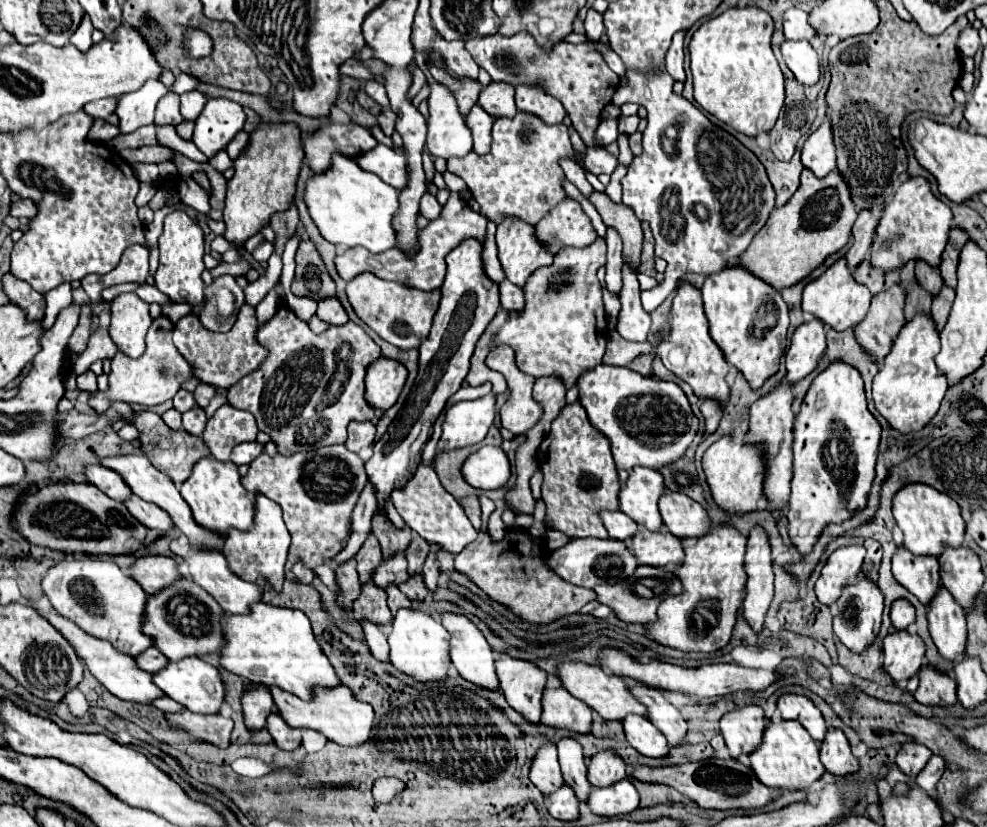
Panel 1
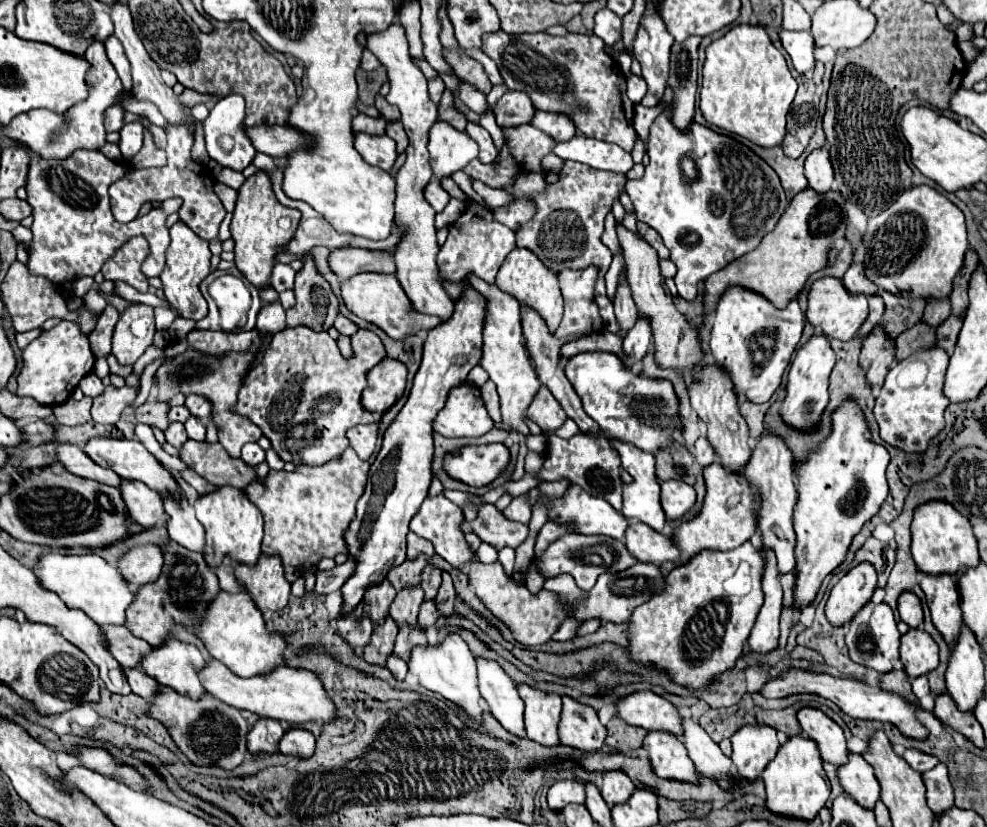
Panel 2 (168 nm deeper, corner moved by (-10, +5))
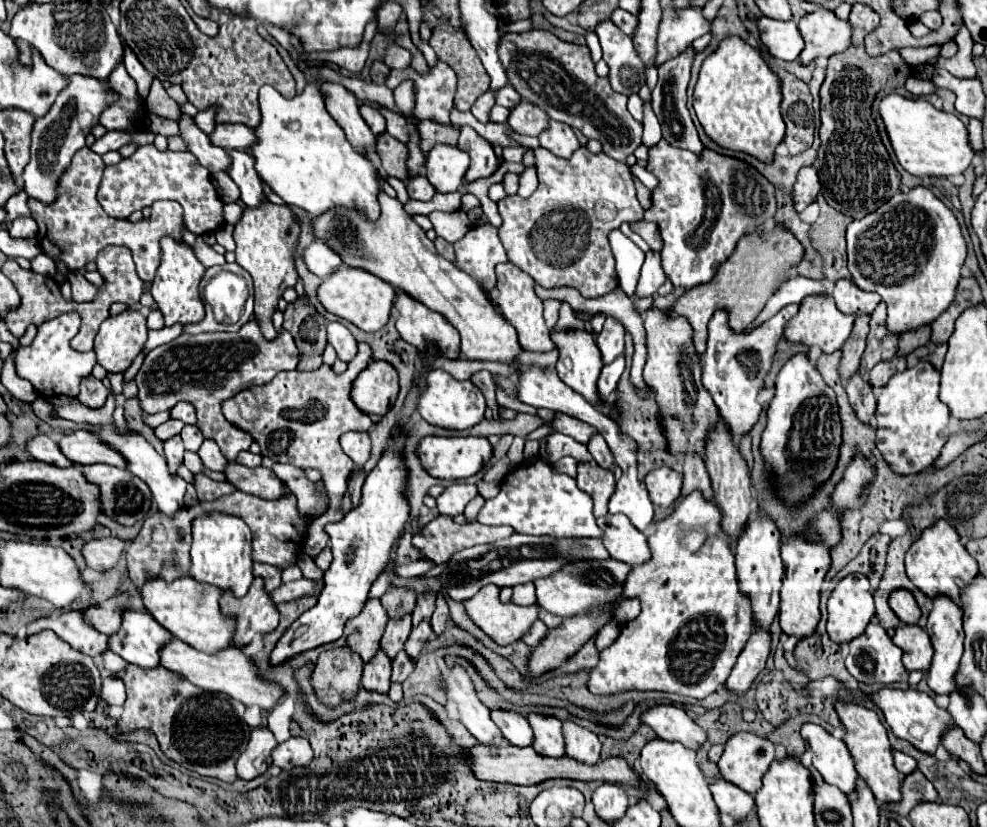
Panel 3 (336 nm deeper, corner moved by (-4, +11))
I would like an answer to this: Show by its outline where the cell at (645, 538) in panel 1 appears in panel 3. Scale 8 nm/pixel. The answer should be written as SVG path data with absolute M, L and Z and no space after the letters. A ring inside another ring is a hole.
M617 513L597 519L597 525L603 529L603 543L613 559L619 559L629 565L639 565L651 559L647 537L631 525L631 521Z

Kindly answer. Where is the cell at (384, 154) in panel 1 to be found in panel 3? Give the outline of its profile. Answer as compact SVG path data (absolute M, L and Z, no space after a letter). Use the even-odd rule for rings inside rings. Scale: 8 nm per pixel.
M323 83L321 85L329 115L339 123L339 127L345 131L347 141L361 153L373 155L377 147L377 137L371 133L363 117L359 115L357 97L347 91L343 85L337 83Z

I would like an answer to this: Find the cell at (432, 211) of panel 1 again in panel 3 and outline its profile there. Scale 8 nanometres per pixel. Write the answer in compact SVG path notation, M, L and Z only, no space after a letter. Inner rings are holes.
M417 175L417 177L409 179L407 191L409 191L409 197L417 199L417 201L431 201L433 195L437 193L437 189L433 189L433 185L429 183L429 179L425 175Z

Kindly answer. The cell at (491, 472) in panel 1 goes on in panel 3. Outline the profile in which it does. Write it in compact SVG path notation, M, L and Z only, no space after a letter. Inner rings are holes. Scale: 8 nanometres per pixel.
M425 437L419 445L423 467L439 479L467 479L483 469L493 457L493 445L485 437Z

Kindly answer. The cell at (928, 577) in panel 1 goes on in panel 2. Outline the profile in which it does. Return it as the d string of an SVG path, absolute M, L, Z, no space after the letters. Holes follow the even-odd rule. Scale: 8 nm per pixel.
M917 573L917 577L927 597L931 621L937 627L937 631L943 635L949 649L953 649L955 641L959 641L959 629L963 629L957 583L951 575L931 577L925 573Z

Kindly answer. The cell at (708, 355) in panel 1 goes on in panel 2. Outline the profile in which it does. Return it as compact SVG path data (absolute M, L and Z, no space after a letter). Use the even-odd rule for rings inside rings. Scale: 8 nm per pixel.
M705 351L705 361L707 365L699 369L699 383L693 383L689 387L691 407L699 415L699 419L707 425L707 441L717 453L719 463L731 473L743 473L743 465L747 465L747 457L751 457L751 449L749 449L749 429L739 413L739 399L733 393L731 379L725 375L723 369L719 369L711 361L711 355L707 351Z

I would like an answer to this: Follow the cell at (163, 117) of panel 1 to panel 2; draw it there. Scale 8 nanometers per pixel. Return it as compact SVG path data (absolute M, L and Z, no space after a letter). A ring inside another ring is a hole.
M169 125L167 129L167 165L165 167L155 167L155 169L133 169L127 173L127 177L115 181L109 187L109 197L111 197L111 213L115 219L121 223L129 223L137 217L139 209L143 203L155 203L155 201L165 201L169 197L181 197L183 207L181 207L181 221L191 227L199 237L205 241L211 241L217 237L219 225L225 217L225 209L213 191L215 177L211 171L207 171L203 165L195 163L191 159L191 147L193 147L193 137L185 127L173 127Z

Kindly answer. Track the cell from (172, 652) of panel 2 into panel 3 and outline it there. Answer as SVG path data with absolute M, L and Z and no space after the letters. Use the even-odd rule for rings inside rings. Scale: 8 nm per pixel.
M125 611L121 631L109 639L109 649L131 665L153 669L161 663L161 649L171 639L173 635L151 615Z

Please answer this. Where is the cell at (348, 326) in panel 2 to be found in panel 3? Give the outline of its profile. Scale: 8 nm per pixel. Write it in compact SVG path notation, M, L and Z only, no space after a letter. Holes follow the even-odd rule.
M339 321L329 323L327 325L327 337L329 337L329 343L335 347L339 359L343 359L343 361L353 359L353 351L357 351L357 341L345 325L341 325Z

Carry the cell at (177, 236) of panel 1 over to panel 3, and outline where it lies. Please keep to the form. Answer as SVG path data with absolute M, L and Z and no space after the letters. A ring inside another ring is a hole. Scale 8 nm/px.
M169 235L161 239L161 265L151 283L151 295L157 307L161 309L161 313L165 315L165 325L199 323L205 317L203 301L199 297L199 281L203 273L205 273L205 267L195 257L195 251L191 245L187 245L185 241L181 243Z

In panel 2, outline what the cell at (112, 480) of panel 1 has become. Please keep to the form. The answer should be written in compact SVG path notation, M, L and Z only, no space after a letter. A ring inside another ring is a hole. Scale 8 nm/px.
M57 445L57 461L73 475L85 477L85 479L93 479L99 483L107 483L111 487L119 487L121 477L111 471L111 469L103 469L101 465L95 465L95 461L91 461L79 447L75 445Z

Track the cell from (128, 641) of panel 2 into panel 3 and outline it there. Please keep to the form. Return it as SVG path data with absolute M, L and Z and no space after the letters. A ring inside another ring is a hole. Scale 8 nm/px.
M79 609L59 613L57 617L41 617L27 625L27 633L35 633L39 629L55 631L63 641L91 657L101 657L109 649L109 635L99 633L89 621L85 623L85 615Z

